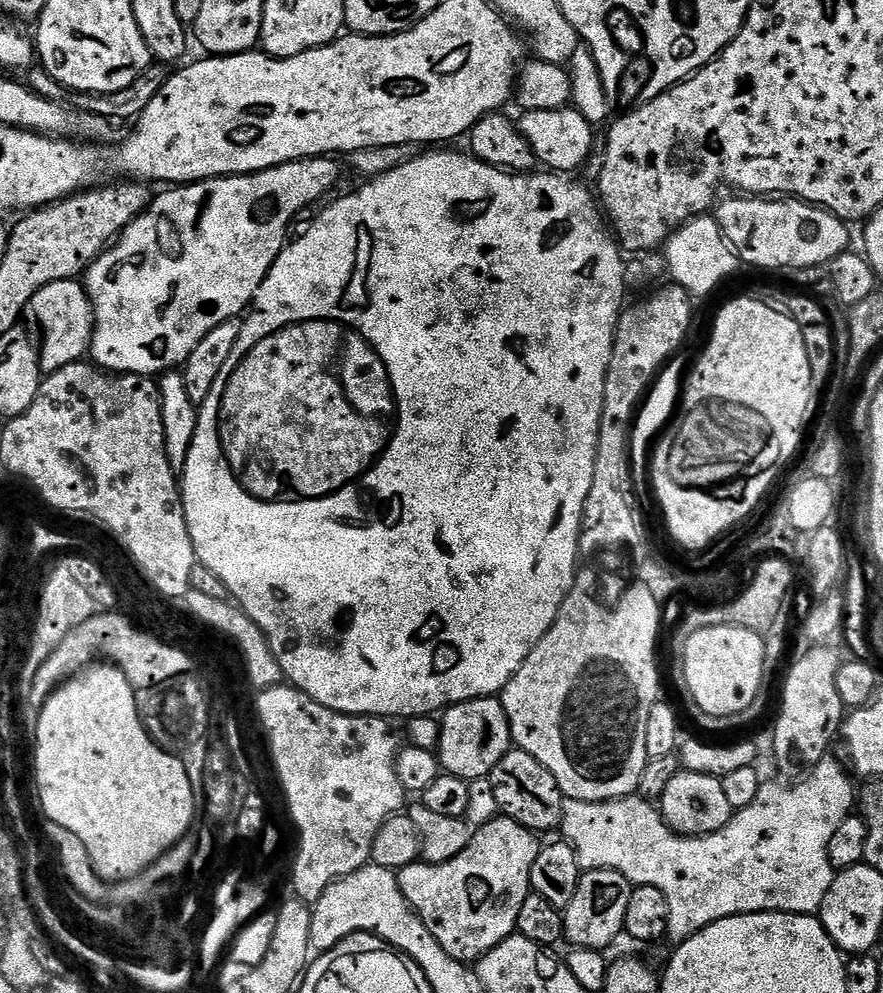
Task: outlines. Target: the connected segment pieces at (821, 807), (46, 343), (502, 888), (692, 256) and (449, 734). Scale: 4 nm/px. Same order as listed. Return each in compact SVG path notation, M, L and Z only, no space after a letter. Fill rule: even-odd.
M832 759L819 760L799 781L800 788L761 783L754 802L739 809L732 821L714 834L679 836L663 818L654 815L649 801L633 794L623 800L603 800L597 804L565 799L563 839L574 850L580 869L609 868L622 874L633 886L641 884L662 890L662 894L666 894L666 902L670 902L667 939L672 942L689 940L695 932L722 918L745 916L751 912L793 912L795 916L816 916L837 874L828 853L830 838L838 831L838 826L853 815L858 804L857 789L852 789L853 777L843 763L840 765Z
M79 279L59 280L50 282L50 286L42 286L42 290L38 290L34 298L30 298L28 312L36 319L36 324L40 327L38 347L41 373L57 372L62 370L62 366L81 363L89 355L94 327L92 304Z
M500 814L497 820L488 820L472 833L472 840L450 862L441 864L425 864L417 862L406 866L398 874L400 889L406 902L418 914L418 918L438 938L438 946L450 954L450 958L461 962L479 961L494 946L498 946L507 936L516 932L518 914L522 911L522 902L526 902L532 891L530 870L534 870L534 858L538 858L542 847L537 833L526 826L514 822L510 817Z
M705 214L695 216L694 219L688 220L673 232L672 237L663 245L662 257L666 265L666 272L675 283L681 288L685 288L688 295L693 298L699 296L708 296L727 276L732 276L736 272L736 267L741 267L742 261L736 252L728 243L728 239L722 234L722 230L718 226L715 215Z
M479 696L476 700L464 700L443 709L439 723L438 759L441 769L450 776L469 782L483 781L513 747L504 701L496 696Z

